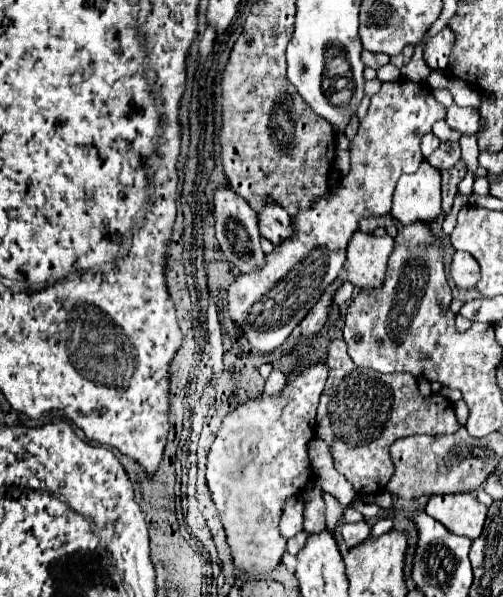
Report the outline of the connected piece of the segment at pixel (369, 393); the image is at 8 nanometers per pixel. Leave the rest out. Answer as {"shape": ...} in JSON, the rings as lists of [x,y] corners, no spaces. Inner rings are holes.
{"shape":[[[332,340],[326,352],[326,366],[328,366],[328,380],[324,392],[320,396],[318,416],[316,416],[316,436],[320,436],[328,446],[334,458],[336,470],[354,486],[358,494],[364,494],[364,484],[388,484],[394,474],[392,460],[388,456],[390,444],[404,436],[414,434],[454,434],[462,424],[456,418],[454,404],[440,396],[422,396],[418,390],[418,382],[412,374],[396,372],[396,374],[380,374],[370,368],[358,368],[350,360],[346,352],[344,340]]]}

